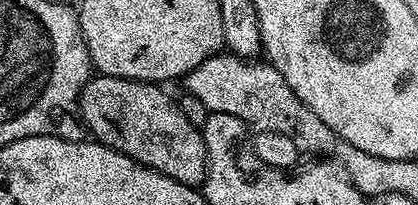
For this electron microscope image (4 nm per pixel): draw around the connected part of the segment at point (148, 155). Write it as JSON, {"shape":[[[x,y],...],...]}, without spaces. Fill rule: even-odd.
{"shape":[[[94,75],[78,100],[80,116],[93,140],[168,175],[168,179],[176,179],[176,183],[201,186],[207,163],[201,128],[193,126],[179,102],[162,89],[161,84],[149,81]]]}

